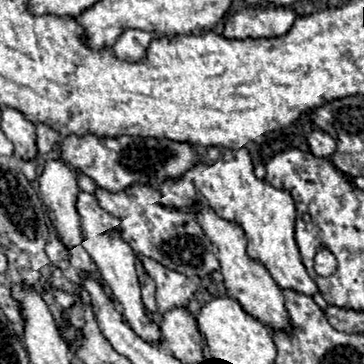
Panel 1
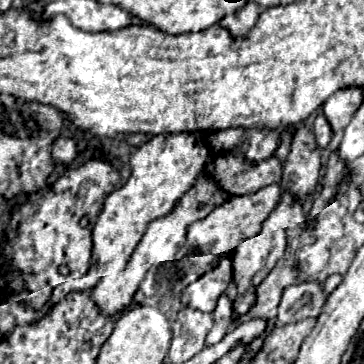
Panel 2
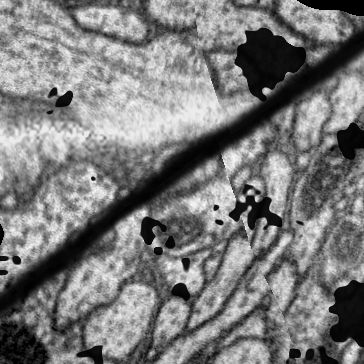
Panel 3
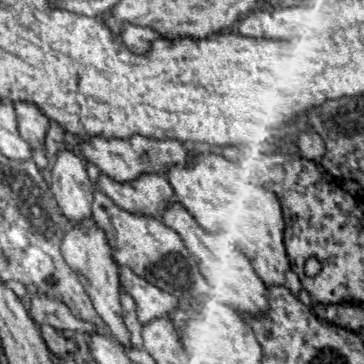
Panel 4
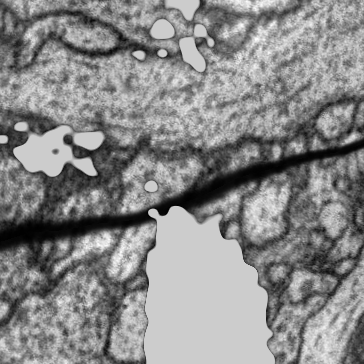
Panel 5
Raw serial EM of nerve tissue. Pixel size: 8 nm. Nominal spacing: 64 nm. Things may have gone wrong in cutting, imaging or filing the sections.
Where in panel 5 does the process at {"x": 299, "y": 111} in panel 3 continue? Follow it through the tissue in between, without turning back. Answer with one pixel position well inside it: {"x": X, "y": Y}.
{"x": 332, "y": 123}

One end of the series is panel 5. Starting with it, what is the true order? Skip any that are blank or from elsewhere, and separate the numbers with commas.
5, 2, 4, 1, 3

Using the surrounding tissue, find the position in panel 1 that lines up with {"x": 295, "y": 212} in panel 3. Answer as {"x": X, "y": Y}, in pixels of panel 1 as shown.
{"x": 39, "y": 226}

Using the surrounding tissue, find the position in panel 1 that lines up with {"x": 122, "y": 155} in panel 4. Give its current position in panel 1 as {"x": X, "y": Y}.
{"x": 110, "y": 156}

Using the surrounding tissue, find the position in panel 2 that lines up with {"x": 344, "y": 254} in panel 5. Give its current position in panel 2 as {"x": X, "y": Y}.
{"x": 335, "y": 268}

